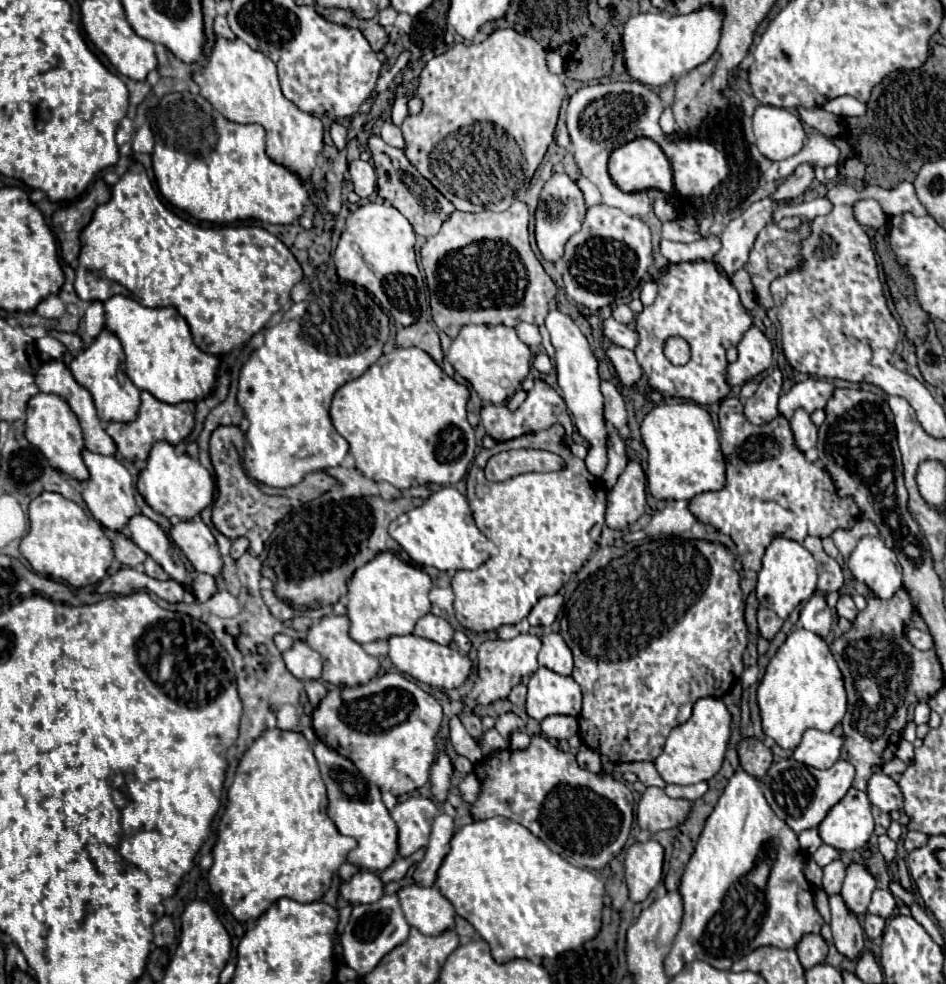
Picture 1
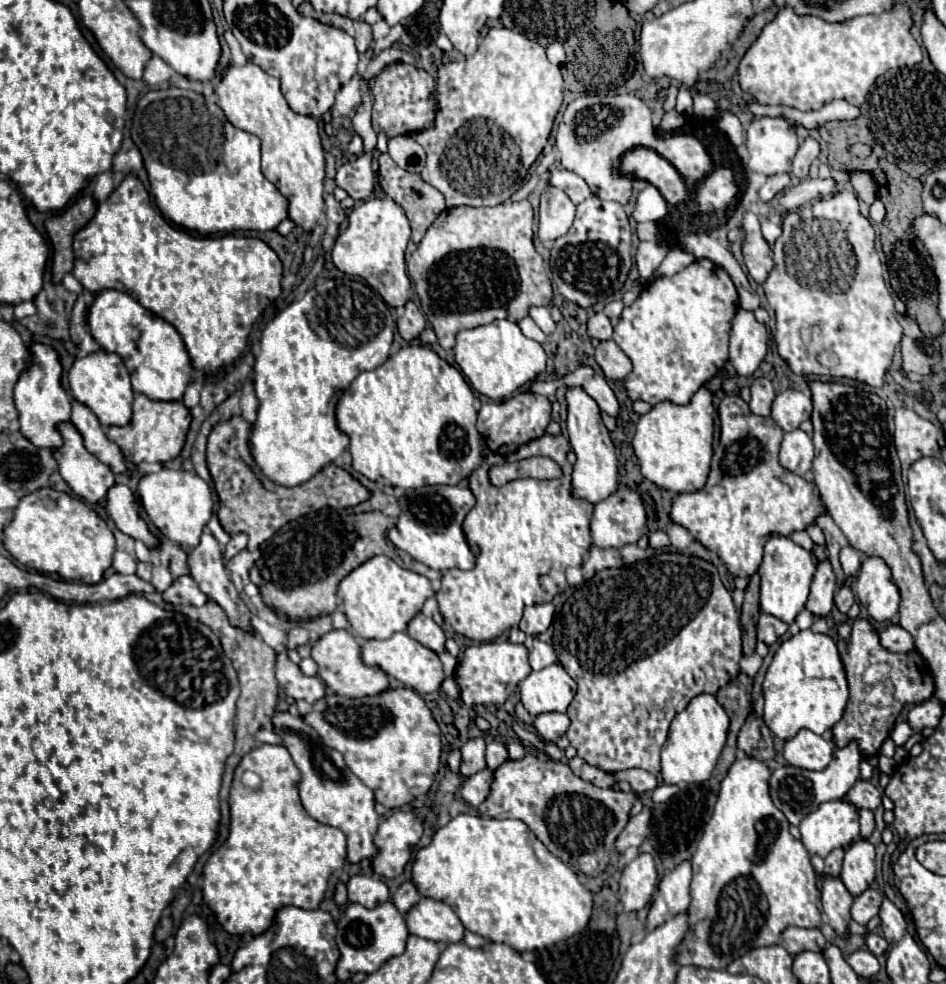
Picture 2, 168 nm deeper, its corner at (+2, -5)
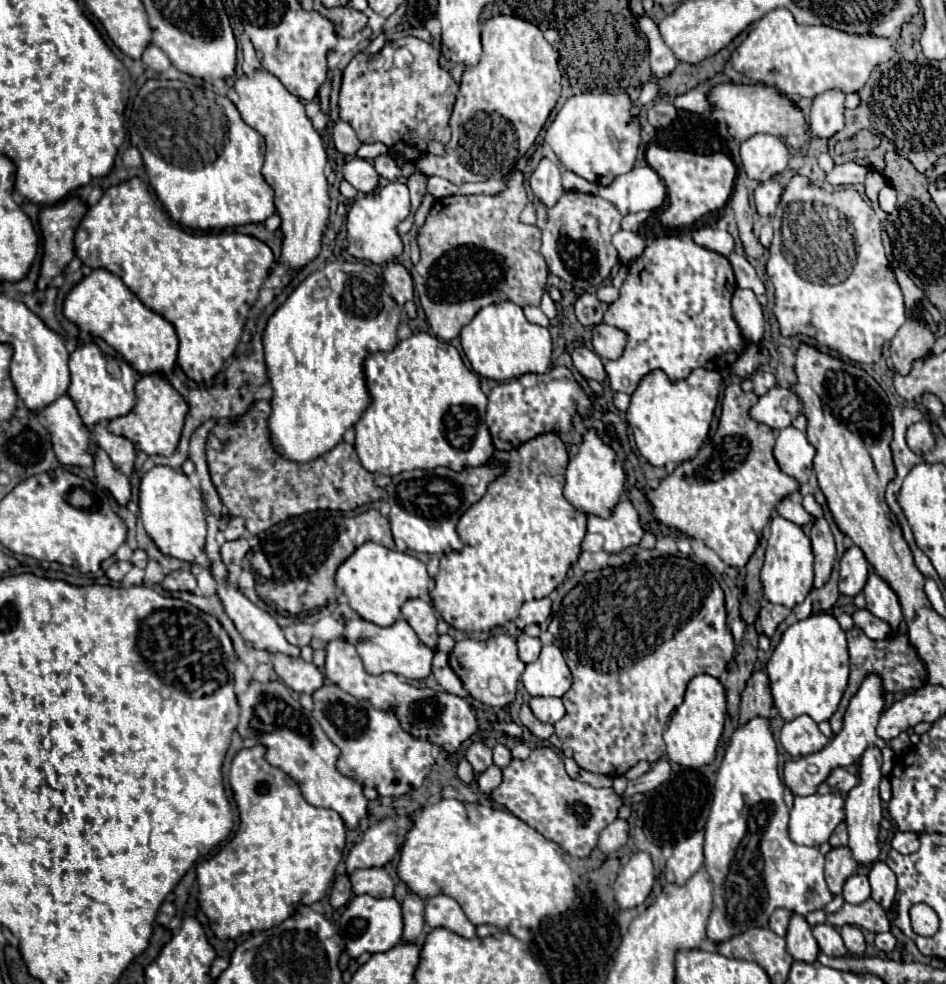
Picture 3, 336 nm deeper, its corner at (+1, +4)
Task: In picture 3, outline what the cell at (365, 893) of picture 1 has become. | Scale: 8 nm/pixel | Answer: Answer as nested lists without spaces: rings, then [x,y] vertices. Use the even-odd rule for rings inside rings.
[[[365,868],[365,870],[355,870],[351,876],[353,892],[359,894],[371,894],[375,898],[379,896],[393,896],[393,880],[385,872],[385,868]]]

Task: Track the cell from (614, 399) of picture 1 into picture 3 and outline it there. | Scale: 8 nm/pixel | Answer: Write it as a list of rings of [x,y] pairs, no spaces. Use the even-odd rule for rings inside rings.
[[[579,346],[573,350],[573,364],[583,374],[583,378],[587,378],[587,380],[603,382],[607,378],[601,358],[593,350],[589,350],[587,346]]]

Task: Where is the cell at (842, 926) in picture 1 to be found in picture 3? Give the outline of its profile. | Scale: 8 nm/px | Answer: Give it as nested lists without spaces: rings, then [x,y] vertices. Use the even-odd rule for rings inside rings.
[[[837,846],[825,856],[825,880],[833,894],[839,894],[843,882],[857,870],[857,862],[849,846]]]

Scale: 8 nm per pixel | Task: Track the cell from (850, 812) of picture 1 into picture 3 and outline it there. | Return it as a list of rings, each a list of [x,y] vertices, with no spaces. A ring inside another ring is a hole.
[[[839,794],[795,796],[789,820],[789,838],[795,844],[821,846],[843,820],[843,798]]]

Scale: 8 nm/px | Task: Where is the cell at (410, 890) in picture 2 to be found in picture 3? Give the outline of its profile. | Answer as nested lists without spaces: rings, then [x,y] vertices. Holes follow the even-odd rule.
[[[409,892],[401,906],[403,906],[403,922],[405,922],[401,944],[417,944],[419,936],[423,932],[423,924],[425,924],[425,920],[423,920],[425,902],[419,896],[415,896],[413,892]]]

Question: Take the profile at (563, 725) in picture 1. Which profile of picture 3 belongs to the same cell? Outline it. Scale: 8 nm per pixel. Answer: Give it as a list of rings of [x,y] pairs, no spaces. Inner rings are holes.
[[[533,696],[533,698],[529,700],[529,706],[531,706],[531,712],[533,712],[541,722],[549,722],[549,724],[555,724],[555,722],[561,720],[563,714],[565,714],[565,708],[563,708],[561,698]]]

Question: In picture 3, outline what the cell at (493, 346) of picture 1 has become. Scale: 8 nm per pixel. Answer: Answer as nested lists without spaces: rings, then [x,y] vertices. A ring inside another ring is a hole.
[[[505,300],[481,308],[461,330],[461,346],[471,368],[499,382],[513,380],[527,372],[547,372],[551,368],[551,334],[547,328],[531,324],[521,306]]]

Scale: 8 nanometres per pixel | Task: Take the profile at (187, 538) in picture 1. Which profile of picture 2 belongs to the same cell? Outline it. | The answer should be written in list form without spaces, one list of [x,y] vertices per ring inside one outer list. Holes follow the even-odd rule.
[[[204,529],[202,537],[200,537],[200,543],[188,551],[188,569],[190,569],[190,575],[194,577],[194,581],[198,583],[198,587],[200,587],[208,597],[212,597],[212,599],[226,611],[230,623],[238,623],[238,627],[250,627],[248,607],[246,607],[244,601],[240,599],[240,595],[238,595],[234,583],[228,579],[228,573],[226,573],[226,569],[224,569],[224,559],[222,559],[218,541],[212,537],[212,533],[210,533],[208,529]]]

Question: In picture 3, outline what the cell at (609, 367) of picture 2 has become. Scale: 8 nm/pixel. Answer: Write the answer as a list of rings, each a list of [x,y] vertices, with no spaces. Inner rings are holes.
[[[605,322],[591,328],[593,334],[593,350],[603,360],[615,360],[623,352],[623,346],[627,342],[627,334],[615,326],[609,326]]]

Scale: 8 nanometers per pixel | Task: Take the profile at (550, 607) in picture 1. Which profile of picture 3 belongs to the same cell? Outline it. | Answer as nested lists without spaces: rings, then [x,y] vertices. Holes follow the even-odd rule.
[[[541,598],[541,600],[531,600],[525,602],[519,610],[519,618],[515,620],[517,628],[523,630],[529,624],[541,624],[551,616],[551,600],[549,598]]]

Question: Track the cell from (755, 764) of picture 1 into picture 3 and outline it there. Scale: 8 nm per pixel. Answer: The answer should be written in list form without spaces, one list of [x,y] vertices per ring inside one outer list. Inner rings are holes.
[[[755,670],[747,680],[747,686],[741,694],[741,724],[753,716],[769,718],[773,698],[769,690],[769,676],[763,670]]]

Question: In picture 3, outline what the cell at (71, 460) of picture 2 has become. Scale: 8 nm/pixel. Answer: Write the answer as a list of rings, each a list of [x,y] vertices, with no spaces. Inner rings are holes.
[[[67,394],[59,396],[39,414],[45,420],[61,464],[93,466],[93,454],[89,450],[91,432],[85,428],[73,400]]]

